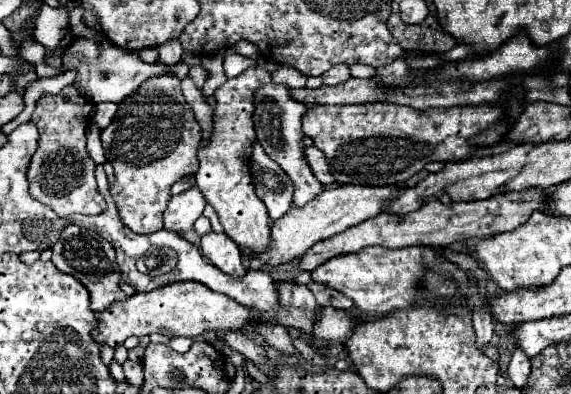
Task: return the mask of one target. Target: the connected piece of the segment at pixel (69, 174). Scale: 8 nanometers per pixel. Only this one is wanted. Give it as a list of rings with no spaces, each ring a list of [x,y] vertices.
[[[67,86],[57,96],[41,96],[33,112],[41,138],[27,170],[29,192],[61,218],[71,214],[101,214],[105,210],[105,200],[97,192],[95,162],[85,150],[85,130],[91,122],[93,106],[75,86]]]

